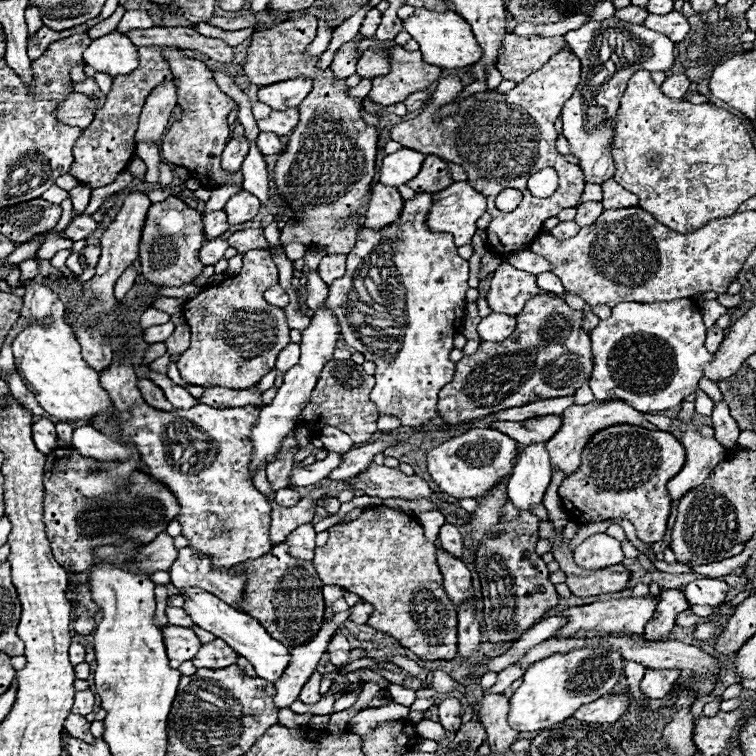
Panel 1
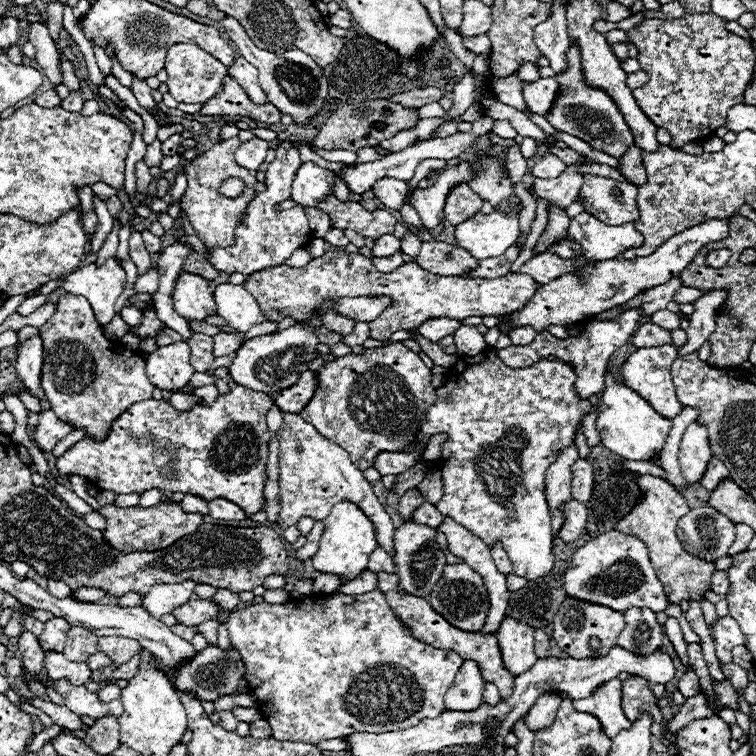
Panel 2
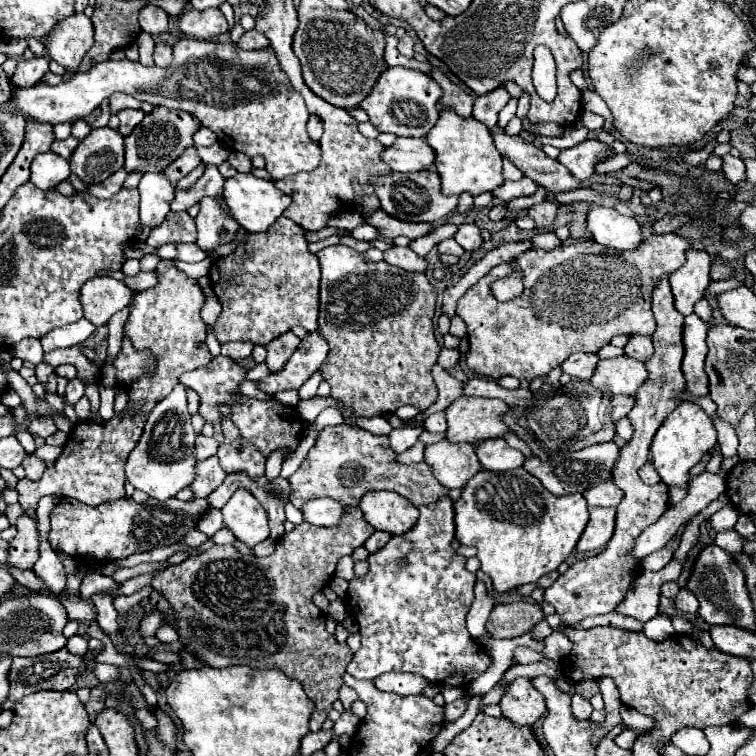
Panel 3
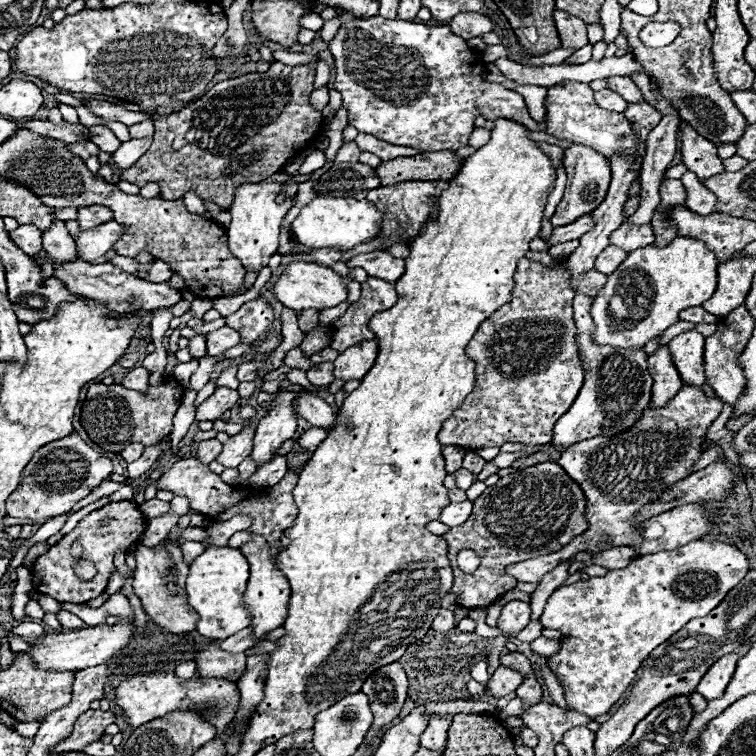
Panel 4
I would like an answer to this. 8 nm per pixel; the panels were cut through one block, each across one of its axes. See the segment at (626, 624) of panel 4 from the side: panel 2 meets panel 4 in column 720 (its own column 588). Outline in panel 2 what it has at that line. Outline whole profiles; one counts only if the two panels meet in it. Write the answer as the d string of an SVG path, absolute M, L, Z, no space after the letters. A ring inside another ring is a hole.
M616 530L586 542L574 552L570 568L564 574L564 590L568 596L588 602L602 602L604 606L610 606L618 612L626 612L632 606L660 612L668 606L668 598L660 580L656 578L644 542Z

